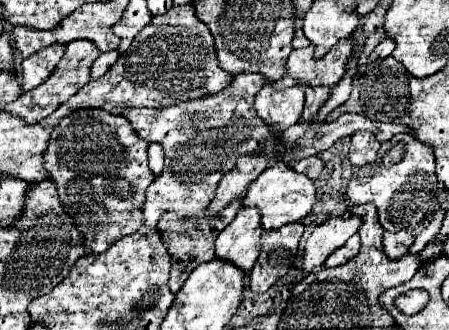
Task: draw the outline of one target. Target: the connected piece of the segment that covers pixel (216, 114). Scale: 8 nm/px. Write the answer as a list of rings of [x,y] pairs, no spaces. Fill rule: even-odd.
[[[240,73],[233,77],[230,89],[224,89],[224,93],[216,93],[216,95],[210,95],[204,99],[196,99],[196,101],[188,101],[188,103],[174,105],[174,107],[164,107],[164,109],[126,109],[124,117],[128,117],[128,121],[134,125],[134,131],[148,143],[156,141],[164,149],[178,149],[178,145],[186,145],[186,141],[188,141],[188,153],[202,153],[202,157],[166,157],[162,175],[146,191],[144,225],[156,229],[160,215],[164,215],[168,211],[176,213],[178,217],[200,215],[206,209],[206,205],[214,199],[214,193],[216,193],[216,187],[218,187],[218,181],[222,179],[222,175],[232,171],[236,161],[244,155],[262,155],[264,153],[268,157],[268,161],[278,161],[280,157],[294,155],[294,149],[284,145],[280,141],[280,135],[274,133],[274,129],[270,125],[266,125],[262,119],[258,119],[258,115],[252,107],[254,95],[258,93],[258,89],[264,83],[266,83],[266,77],[262,77],[262,75]],[[210,129],[220,129],[220,135],[204,135],[204,139],[202,139],[202,133],[210,133]]]

